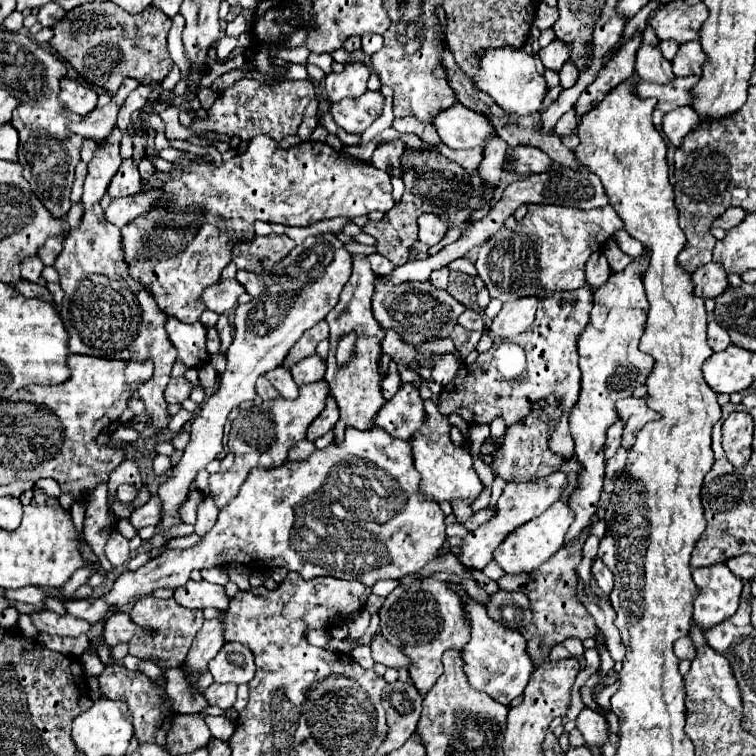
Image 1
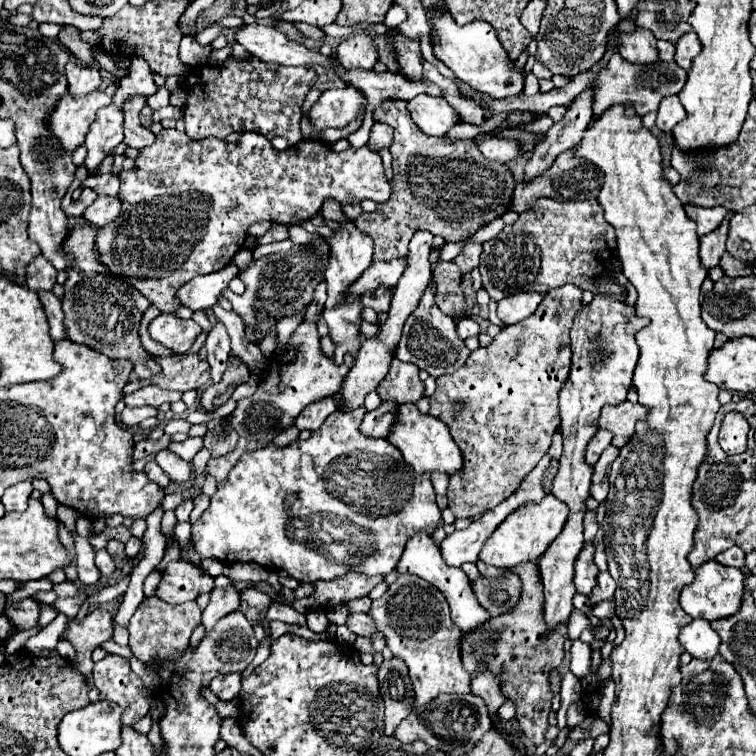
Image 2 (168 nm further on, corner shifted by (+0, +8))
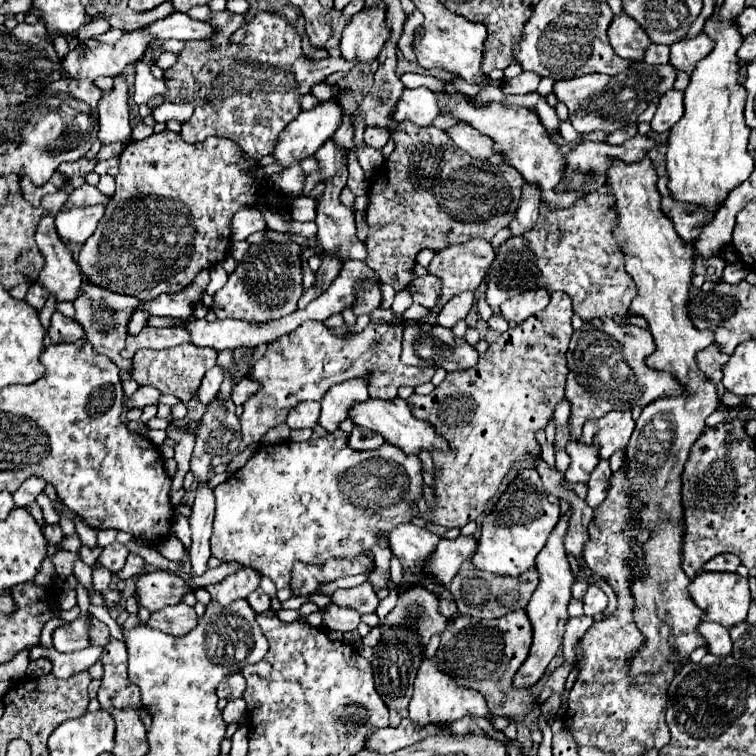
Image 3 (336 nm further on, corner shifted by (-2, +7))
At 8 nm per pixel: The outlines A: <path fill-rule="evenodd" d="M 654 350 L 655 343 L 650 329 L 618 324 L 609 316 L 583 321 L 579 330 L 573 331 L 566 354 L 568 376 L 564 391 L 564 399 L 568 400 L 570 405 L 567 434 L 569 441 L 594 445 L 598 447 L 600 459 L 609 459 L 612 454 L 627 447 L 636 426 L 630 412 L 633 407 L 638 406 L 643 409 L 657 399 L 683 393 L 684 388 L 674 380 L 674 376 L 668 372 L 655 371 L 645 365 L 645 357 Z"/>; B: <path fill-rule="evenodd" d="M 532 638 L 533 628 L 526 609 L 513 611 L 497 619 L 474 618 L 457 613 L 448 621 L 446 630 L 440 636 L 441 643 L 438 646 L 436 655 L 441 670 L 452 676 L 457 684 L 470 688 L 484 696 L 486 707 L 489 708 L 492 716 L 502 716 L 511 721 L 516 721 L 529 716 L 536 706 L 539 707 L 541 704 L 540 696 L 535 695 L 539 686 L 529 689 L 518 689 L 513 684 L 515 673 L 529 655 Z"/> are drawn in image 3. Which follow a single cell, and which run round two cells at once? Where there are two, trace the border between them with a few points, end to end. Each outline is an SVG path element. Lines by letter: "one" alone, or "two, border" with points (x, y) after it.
A: two, border (629, 411), (612, 409), (600, 417), (589, 419), (582, 426), (578, 440)
B: one

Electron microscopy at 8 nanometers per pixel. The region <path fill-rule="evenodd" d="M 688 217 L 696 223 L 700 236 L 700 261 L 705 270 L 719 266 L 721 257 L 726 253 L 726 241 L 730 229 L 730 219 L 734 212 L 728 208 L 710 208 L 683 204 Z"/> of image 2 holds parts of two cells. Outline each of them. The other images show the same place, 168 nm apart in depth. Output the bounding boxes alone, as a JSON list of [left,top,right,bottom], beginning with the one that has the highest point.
[[683,204,729,236],[700,212,734,270]]

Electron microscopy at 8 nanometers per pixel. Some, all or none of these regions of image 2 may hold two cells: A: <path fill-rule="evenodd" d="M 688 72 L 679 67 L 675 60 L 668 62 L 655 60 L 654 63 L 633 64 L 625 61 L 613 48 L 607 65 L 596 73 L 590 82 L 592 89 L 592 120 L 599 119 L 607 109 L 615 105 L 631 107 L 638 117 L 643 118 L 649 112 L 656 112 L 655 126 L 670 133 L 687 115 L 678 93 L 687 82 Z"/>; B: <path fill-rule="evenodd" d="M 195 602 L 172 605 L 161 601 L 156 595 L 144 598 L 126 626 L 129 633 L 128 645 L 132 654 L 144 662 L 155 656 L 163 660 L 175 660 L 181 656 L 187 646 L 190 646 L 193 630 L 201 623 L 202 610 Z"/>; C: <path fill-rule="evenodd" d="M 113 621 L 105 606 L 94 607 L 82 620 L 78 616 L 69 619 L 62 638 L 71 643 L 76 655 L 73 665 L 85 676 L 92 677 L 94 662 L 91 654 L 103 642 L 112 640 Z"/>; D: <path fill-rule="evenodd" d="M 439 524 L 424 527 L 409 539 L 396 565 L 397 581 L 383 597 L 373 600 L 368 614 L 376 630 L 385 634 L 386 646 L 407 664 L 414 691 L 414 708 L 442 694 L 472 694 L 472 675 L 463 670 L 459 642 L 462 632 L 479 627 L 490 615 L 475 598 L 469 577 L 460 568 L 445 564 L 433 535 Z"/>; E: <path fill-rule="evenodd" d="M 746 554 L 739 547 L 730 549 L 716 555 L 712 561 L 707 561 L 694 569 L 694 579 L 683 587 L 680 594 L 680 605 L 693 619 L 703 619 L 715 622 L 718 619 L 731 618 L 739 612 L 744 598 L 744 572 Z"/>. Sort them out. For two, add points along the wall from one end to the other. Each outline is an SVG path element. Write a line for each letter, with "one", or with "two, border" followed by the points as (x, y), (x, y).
A: two, border (677, 95), (670, 94), (665, 96), (660, 101), (656, 112)
B: one
C: one
D: two, border (400, 574), (414, 574), (434, 586), (446, 601), (449, 607), (450, 618), (462, 631)
E: two, border (714, 561), (724, 566), (733, 566), (741, 569)

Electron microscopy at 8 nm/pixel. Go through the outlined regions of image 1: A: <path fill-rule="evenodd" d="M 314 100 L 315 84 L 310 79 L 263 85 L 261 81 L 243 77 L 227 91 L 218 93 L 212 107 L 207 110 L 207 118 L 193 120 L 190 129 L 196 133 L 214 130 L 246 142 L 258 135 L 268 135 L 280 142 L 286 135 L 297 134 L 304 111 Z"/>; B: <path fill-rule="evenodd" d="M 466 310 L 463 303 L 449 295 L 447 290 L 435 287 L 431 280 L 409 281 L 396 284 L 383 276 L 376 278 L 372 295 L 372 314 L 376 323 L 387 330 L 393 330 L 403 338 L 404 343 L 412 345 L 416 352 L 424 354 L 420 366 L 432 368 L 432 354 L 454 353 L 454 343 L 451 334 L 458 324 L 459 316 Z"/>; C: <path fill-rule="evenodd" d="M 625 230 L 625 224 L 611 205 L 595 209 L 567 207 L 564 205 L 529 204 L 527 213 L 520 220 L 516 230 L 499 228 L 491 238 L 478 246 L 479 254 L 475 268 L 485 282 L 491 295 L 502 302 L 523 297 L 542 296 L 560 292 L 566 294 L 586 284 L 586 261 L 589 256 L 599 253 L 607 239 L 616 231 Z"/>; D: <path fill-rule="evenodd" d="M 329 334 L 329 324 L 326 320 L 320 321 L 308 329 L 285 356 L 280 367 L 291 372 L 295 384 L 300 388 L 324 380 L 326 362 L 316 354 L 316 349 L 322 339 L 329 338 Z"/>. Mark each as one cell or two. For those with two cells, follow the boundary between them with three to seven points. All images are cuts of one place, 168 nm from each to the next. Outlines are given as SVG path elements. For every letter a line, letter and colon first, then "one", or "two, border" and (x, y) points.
A: one
B: two, border (450, 338), (447, 336), (426, 341), (414, 348)
C: one
D: two, border (316, 355), (302, 358), (290, 369), (291, 371)

